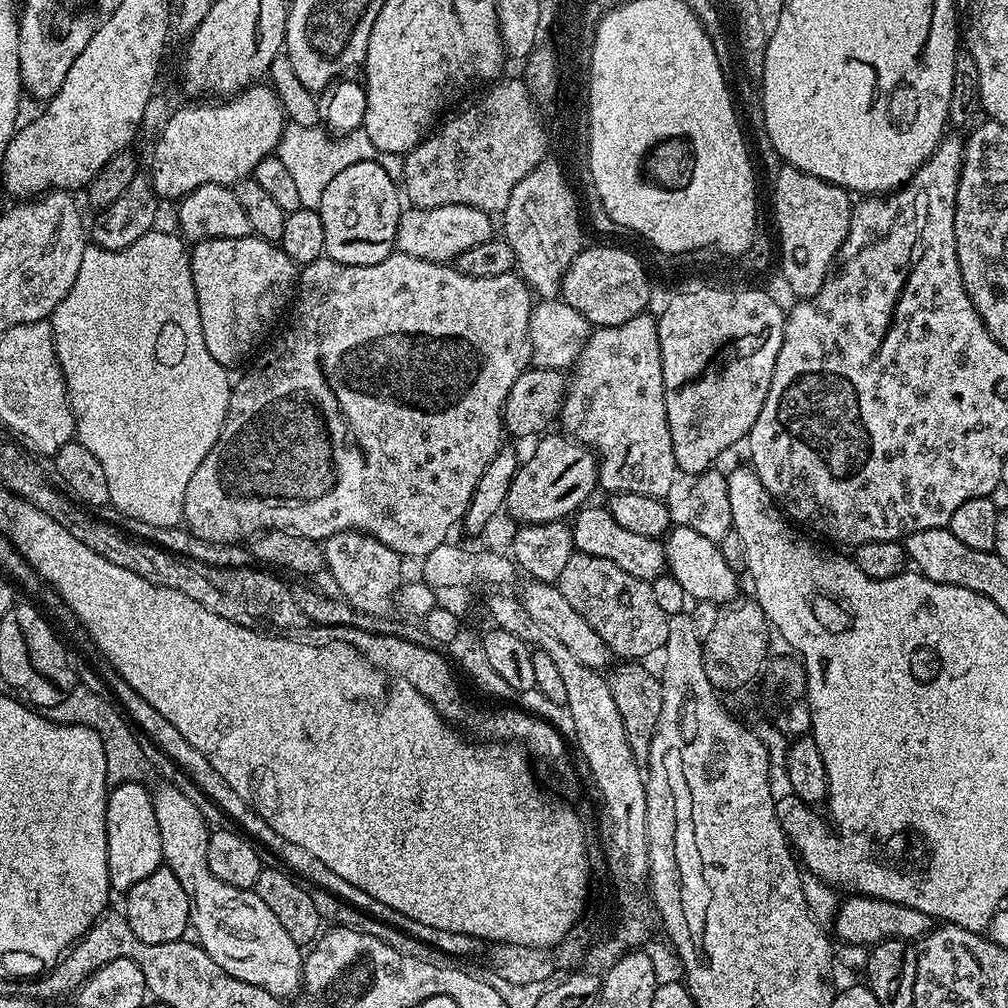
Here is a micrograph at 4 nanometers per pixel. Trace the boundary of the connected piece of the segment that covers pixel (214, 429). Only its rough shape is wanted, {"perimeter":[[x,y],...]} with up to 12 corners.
{"perimeter":[[85,247],[50,317],[110,504],[152,526],[228,416],[190,248]]}

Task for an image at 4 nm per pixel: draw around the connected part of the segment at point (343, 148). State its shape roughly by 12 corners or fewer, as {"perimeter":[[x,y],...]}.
{"perimeter":[[292,122],[276,155],[301,208],[319,209],[334,174],[378,162],[392,180],[404,156],[378,150],[363,127],[333,138]]}

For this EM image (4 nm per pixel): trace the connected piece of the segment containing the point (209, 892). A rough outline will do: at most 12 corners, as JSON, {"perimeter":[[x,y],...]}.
{"perimeter":[[153,791],[164,864],[197,943],[231,977],[297,995],[303,951],[255,889],[215,878],[210,828]]}

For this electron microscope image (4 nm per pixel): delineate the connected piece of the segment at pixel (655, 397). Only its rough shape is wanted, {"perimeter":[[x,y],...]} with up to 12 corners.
{"perimeter":[[657,317],[597,327],[558,424],[605,493],[678,469]]}

